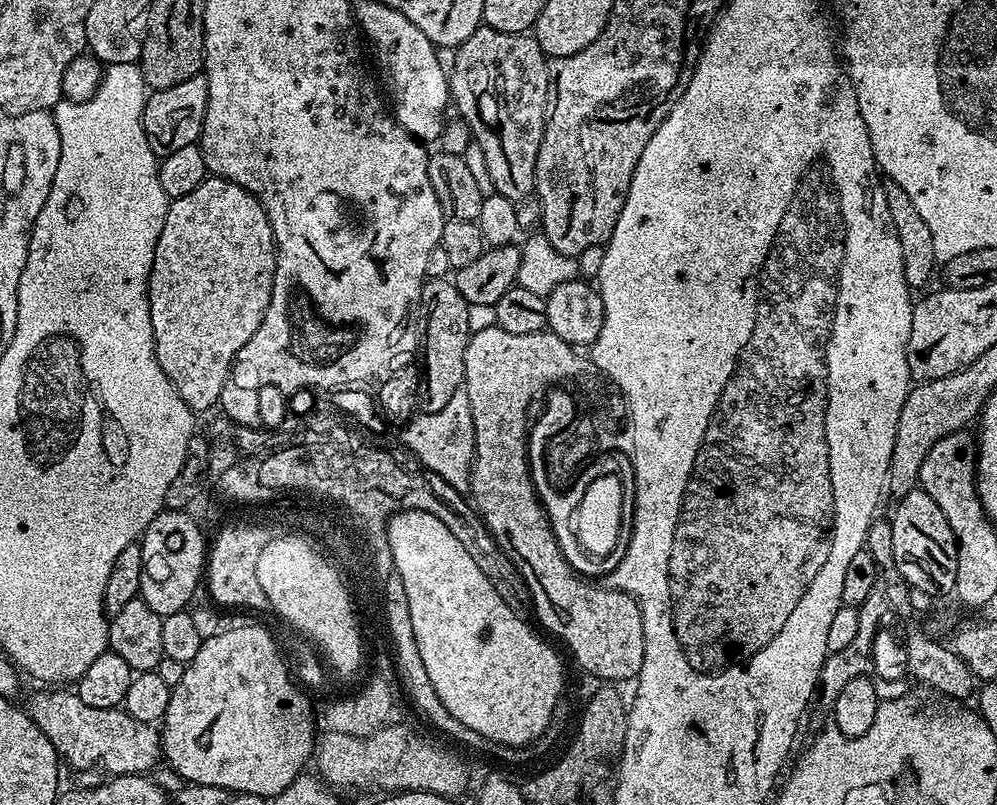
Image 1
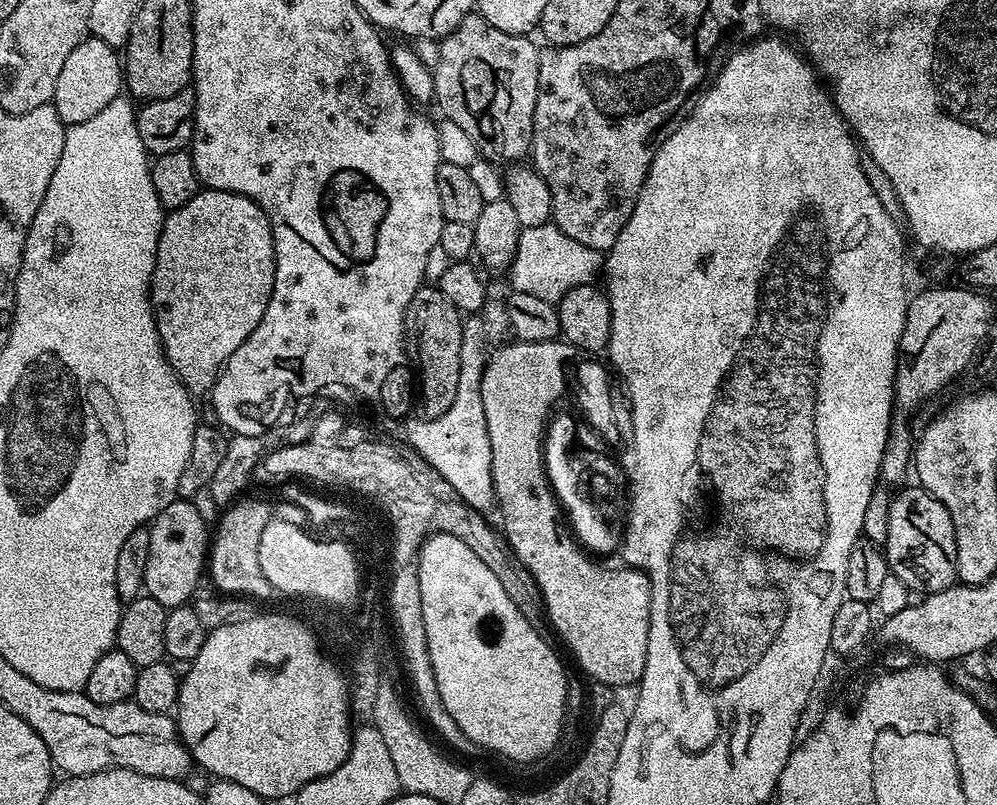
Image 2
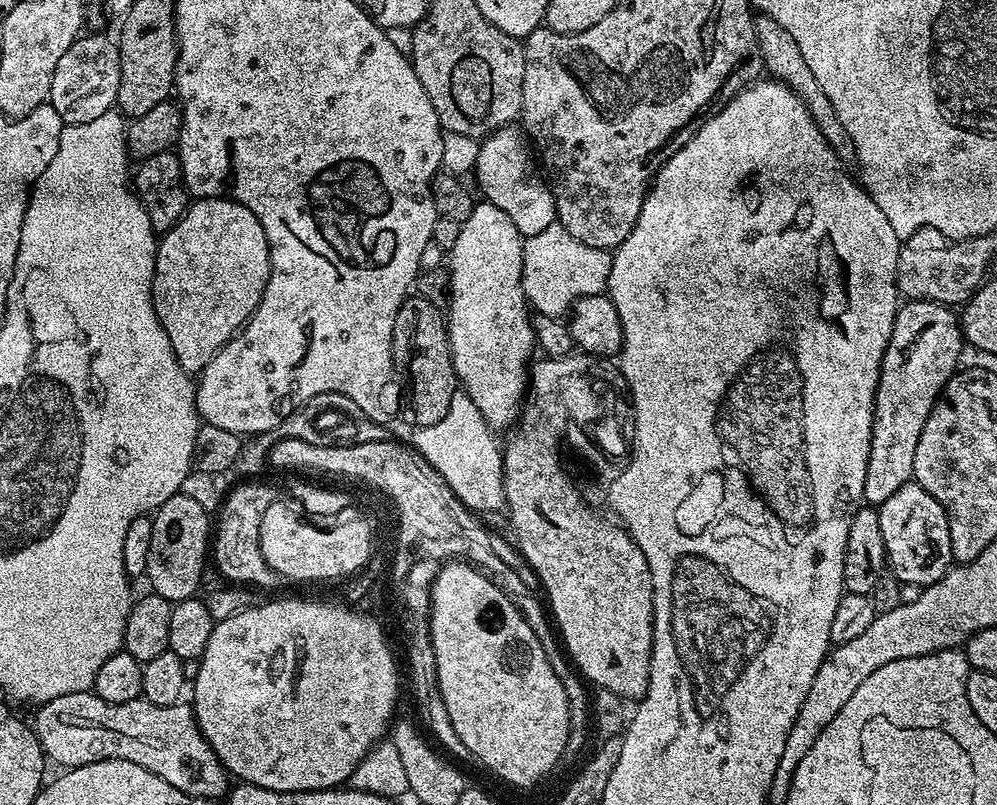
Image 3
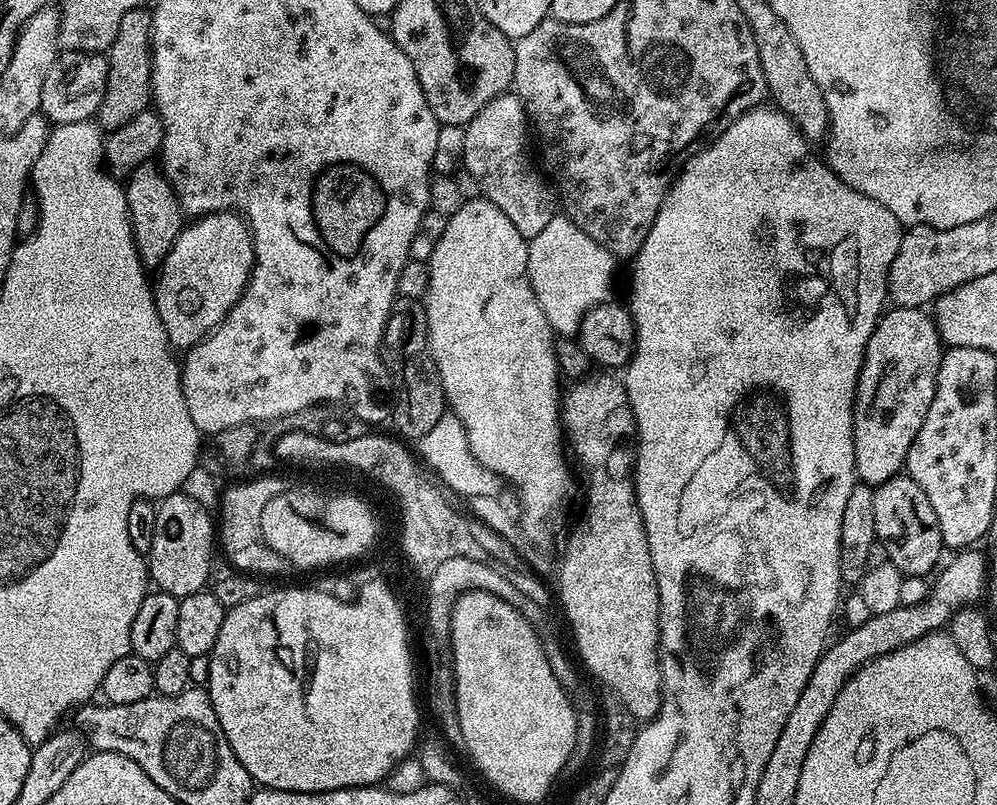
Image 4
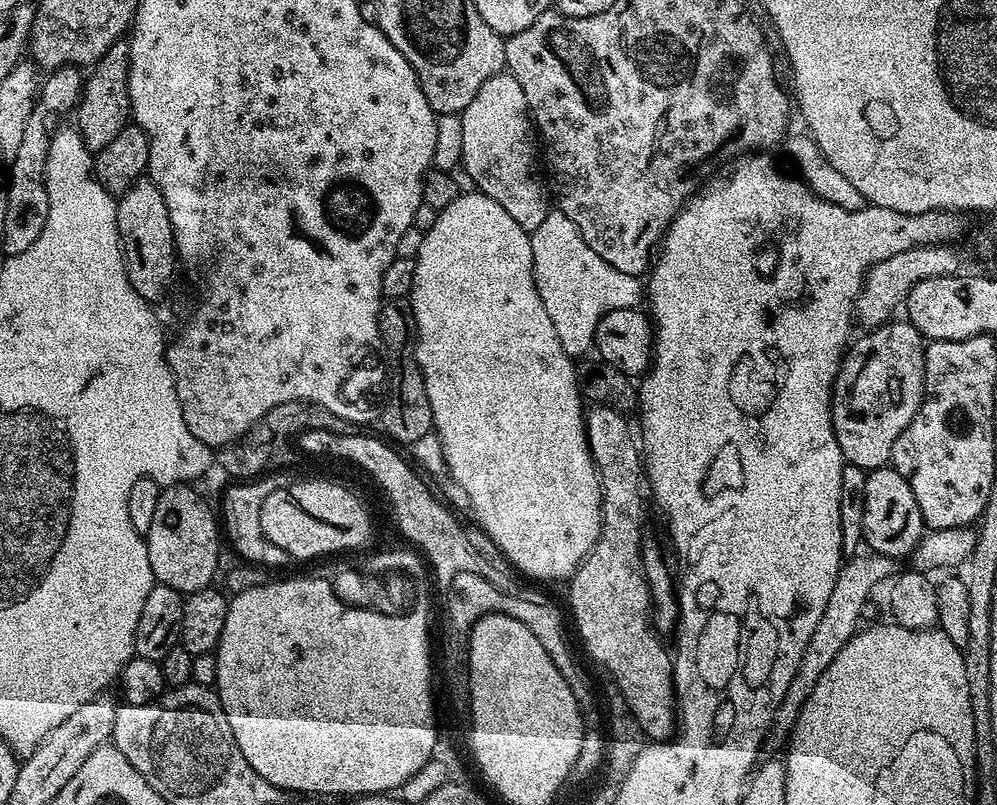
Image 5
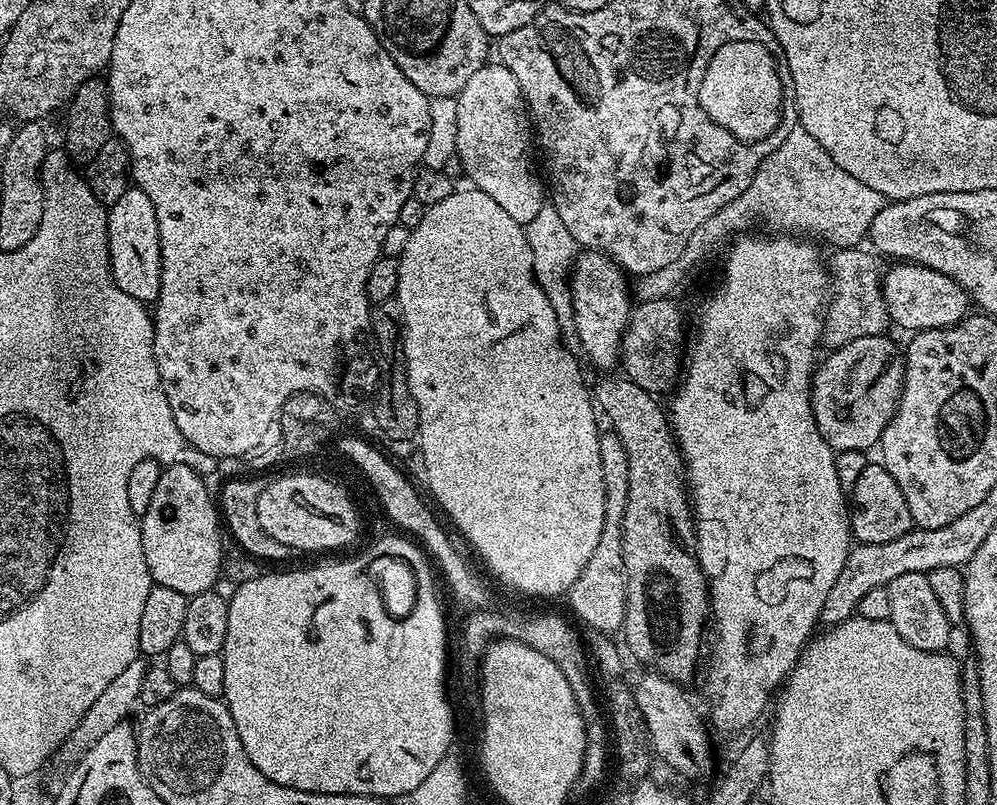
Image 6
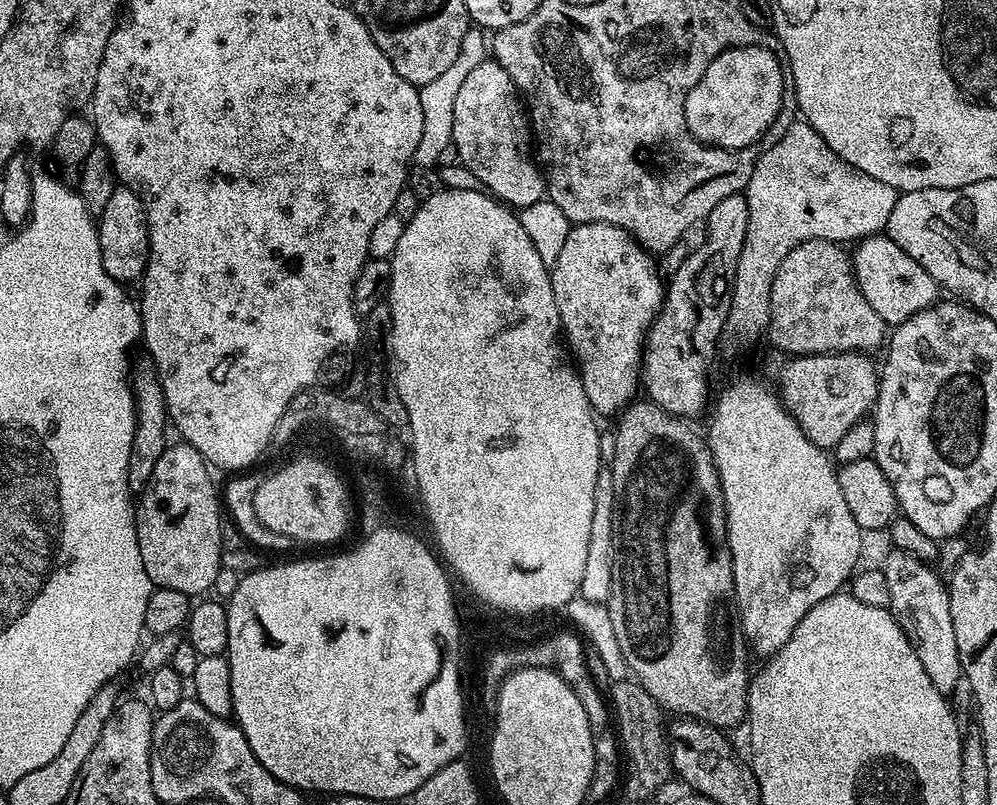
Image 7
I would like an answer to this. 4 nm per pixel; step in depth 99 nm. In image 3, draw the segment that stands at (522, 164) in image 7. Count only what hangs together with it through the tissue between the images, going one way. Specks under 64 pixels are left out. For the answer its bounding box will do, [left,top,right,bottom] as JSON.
[474,126,557,238]

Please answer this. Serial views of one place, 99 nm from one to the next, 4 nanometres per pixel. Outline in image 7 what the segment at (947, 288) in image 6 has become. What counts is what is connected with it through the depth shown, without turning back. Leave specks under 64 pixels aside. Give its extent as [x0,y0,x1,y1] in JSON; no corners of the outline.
[850,234,938,326]

